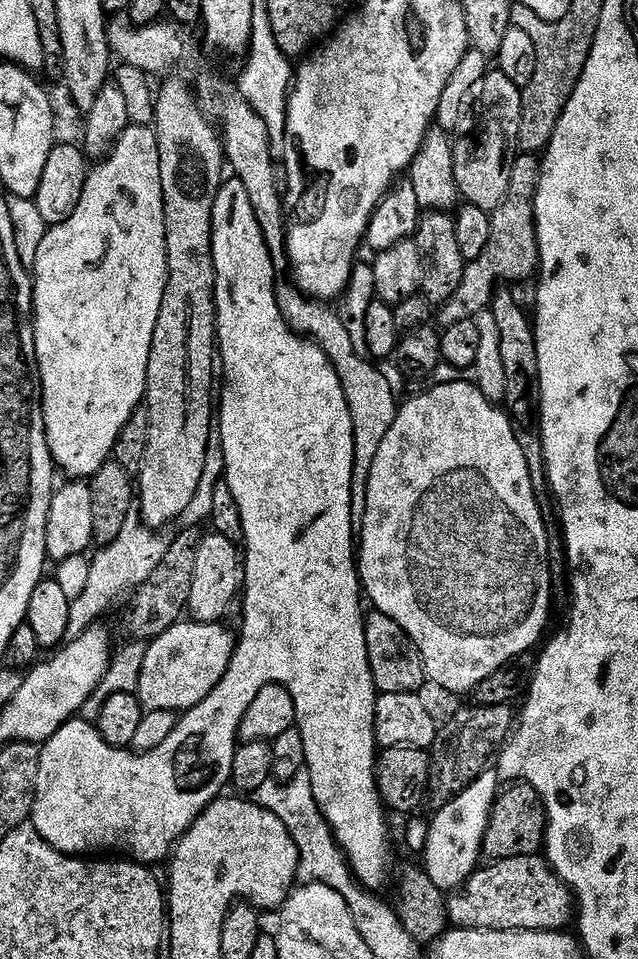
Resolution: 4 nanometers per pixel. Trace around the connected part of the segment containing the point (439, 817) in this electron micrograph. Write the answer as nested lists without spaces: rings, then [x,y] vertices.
[[[486,771],[440,812],[435,813],[429,823],[428,842],[422,853],[422,866],[440,891],[453,892],[462,888],[465,881],[479,867],[485,832],[499,795],[496,778],[492,773],[493,771]]]

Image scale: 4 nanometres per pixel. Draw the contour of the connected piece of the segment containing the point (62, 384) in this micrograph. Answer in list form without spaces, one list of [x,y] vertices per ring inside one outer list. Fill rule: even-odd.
[[[130,126],[112,149],[110,155],[97,168],[93,167],[84,183],[84,193],[65,224],[53,224],[47,229],[38,249],[32,286],[32,306],[36,329],[36,360],[40,363],[40,394],[44,401],[44,425],[52,463],[68,475],[68,478],[91,478],[103,464],[109,463],[115,450],[116,439],[136,408],[145,403],[148,390],[148,363],[154,342],[154,326],[158,326],[158,314],[162,310],[162,298],[168,281],[168,255],[166,254],[166,214],[162,194],[162,170],[158,158],[158,138],[151,127]]]

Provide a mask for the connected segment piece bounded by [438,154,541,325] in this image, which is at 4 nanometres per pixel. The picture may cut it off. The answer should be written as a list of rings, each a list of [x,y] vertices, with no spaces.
[[[528,154],[516,157],[516,165],[512,171],[512,181],[508,198],[504,204],[491,213],[492,229],[490,242],[486,250],[477,260],[471,261],[465,267],[464,277],[458,290],[439,309],[438,316],[444,319],[445,325],[453,324],[455,320],[470,320],[480,315],[491,305],[499,280],[528,280],[537,275],[540,267],[540,251],[536,237],[536,187],[540,181],[539,159]]]

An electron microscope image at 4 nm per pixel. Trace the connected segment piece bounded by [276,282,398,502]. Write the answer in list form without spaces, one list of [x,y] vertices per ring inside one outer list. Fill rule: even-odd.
[[[280,282],[276,285],[276,301],[280,304],[280,311],[284,313],[284,320],[292,327],[293,332],[311,338],[323,348],[332,365],[336,367],[336,373],[342,382],[342,390],[350,406],[350,418],[354,422],[356,465],[352,475],[352,498],[353,501],[362,502],[366,498],[368,475],[374,466],[374,458],[378,458],[382,440],[386,438],[390,426],[394,426],[398,399],[396,400],[395,394],[392,393],[391,382],[376,369],[379,367],[367,355],[362,354],[358,344],[356,349],[356,344],[352,341],[352,332],[344,325],[343,318],[332,309],[335,307],[319,299],[309,298],[299,288],[288,284]]]

